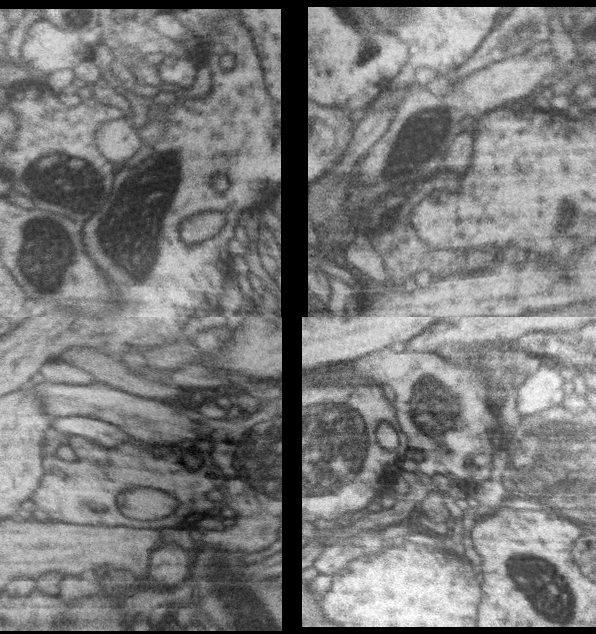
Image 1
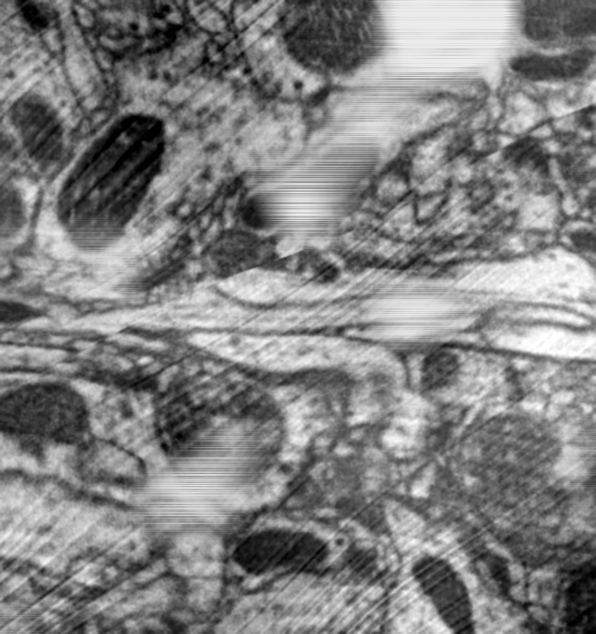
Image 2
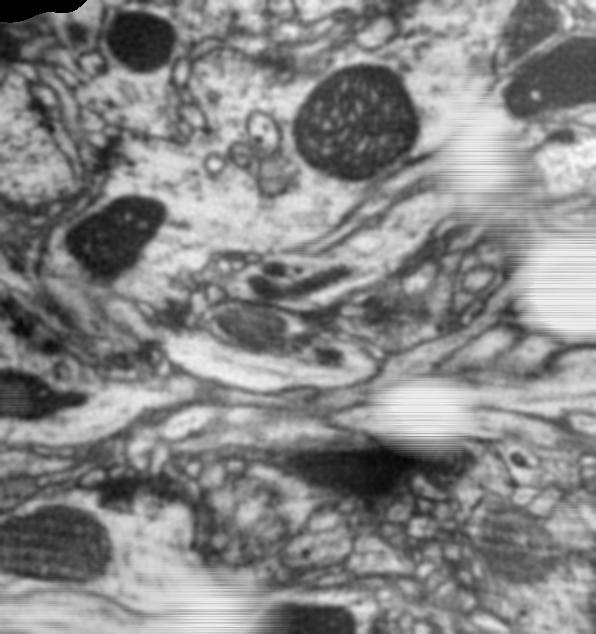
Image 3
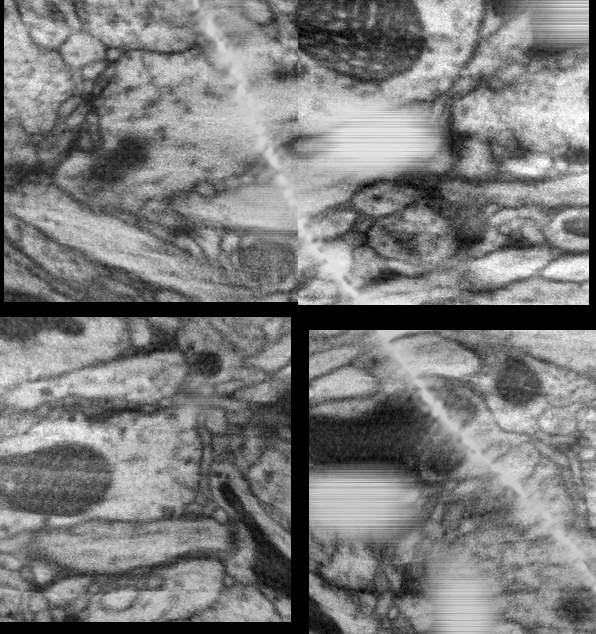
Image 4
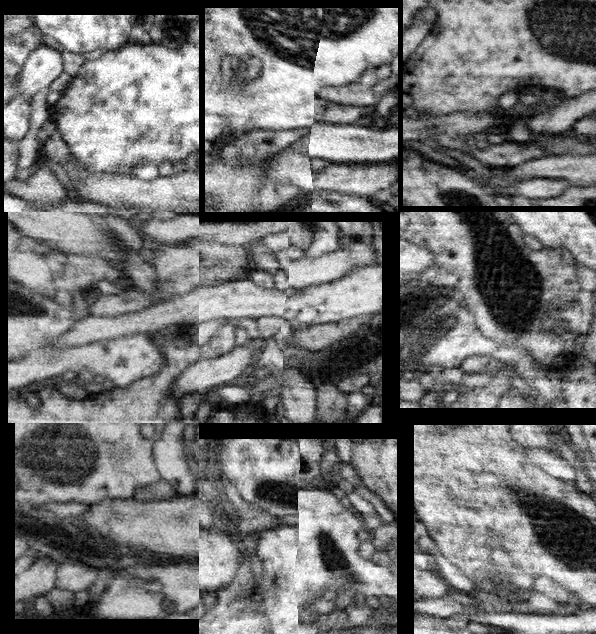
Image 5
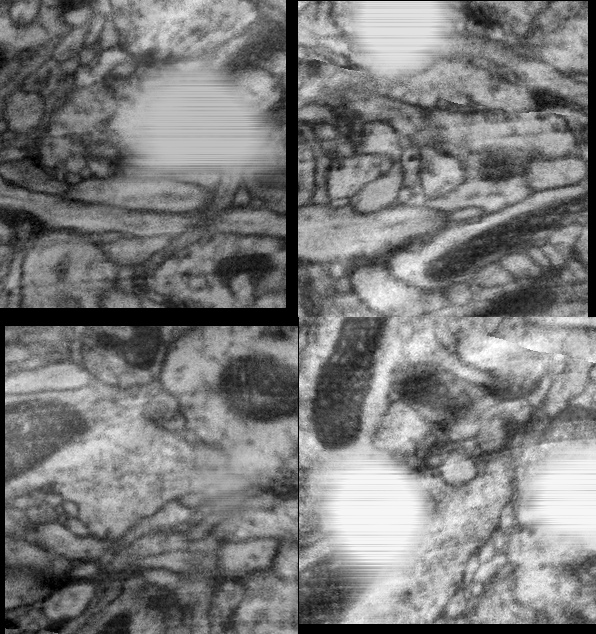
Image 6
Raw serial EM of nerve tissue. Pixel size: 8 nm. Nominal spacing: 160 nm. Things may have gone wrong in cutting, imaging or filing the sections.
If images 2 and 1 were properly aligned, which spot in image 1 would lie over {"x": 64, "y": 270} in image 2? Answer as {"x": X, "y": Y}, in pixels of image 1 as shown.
{"x": 111, "y": 299}

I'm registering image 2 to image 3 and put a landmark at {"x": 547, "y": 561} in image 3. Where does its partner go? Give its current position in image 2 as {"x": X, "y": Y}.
{"x": 531, "y": 490}

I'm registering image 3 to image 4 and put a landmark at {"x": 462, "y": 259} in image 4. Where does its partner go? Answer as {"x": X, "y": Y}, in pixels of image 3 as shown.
{"x": 470, "y": 335}

